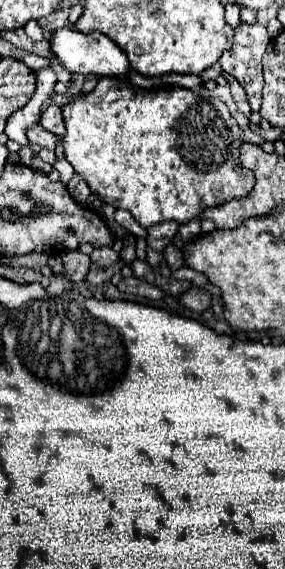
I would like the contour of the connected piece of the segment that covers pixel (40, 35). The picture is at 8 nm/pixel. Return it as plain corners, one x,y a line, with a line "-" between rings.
33,19
30,20
25,26
24,26
25,33
28,37
35,41
41,41
44,39
44,31
40,27
37,20

